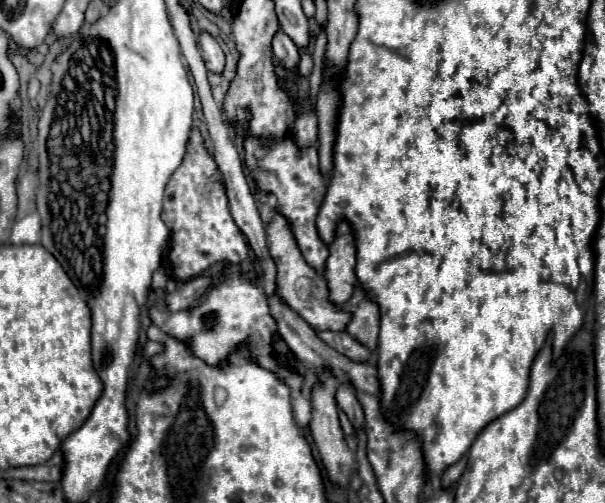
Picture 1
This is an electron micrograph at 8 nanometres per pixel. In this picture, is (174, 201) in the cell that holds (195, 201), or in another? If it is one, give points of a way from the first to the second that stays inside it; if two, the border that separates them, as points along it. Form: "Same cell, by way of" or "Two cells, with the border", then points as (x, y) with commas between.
Same cell, by way of (186, 197)

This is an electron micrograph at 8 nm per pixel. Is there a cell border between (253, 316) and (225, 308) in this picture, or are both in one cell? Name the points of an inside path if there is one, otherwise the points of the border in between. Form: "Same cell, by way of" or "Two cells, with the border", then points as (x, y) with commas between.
Same cell, by way of (239, 309)

